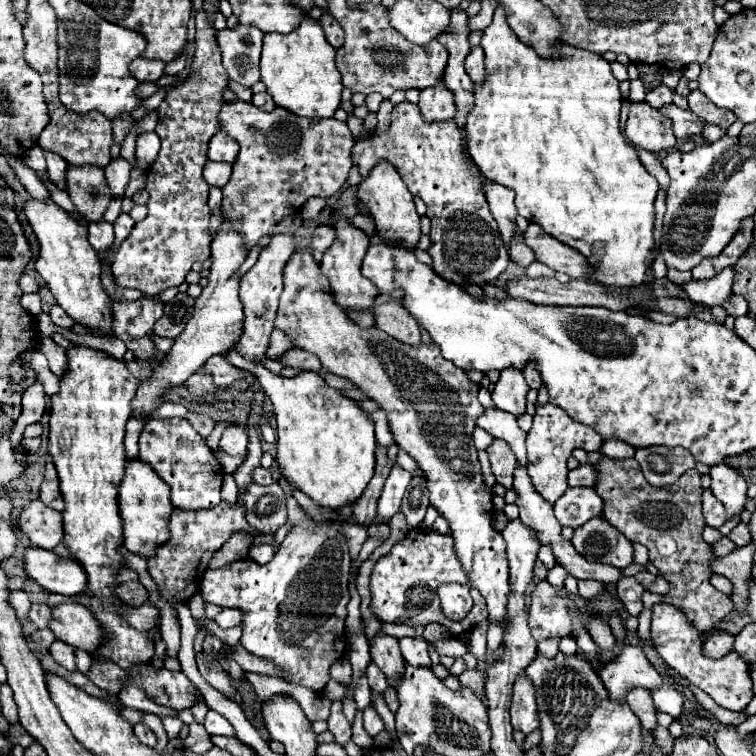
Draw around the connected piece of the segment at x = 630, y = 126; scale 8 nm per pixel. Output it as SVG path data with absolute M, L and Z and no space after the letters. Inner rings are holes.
M633 102L625 122L625 136L631 144L649 152L659 152L675 144L673 122L647 102Z

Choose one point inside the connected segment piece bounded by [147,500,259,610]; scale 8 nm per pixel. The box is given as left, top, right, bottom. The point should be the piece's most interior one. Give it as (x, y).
(177, 567)

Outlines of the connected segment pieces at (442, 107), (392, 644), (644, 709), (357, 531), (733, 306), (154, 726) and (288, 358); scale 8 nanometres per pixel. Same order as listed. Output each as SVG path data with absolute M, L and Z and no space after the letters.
M441 80L439 84L421 90L419 108L427 122L449 120L455 116L455 96L451 96L451 90L445 88Z
M377 632L369 640L369 650L371 650L371 660L385 672L389 684L395 686L397 676L403 672L403 656L397 638L385 632Z
M633 688L633 690L629 690L627 704L637 714L637 718L643 724L643 728L647 728L647 730L653 730L655 728L655 724L657 724L655 706L653 706L651 692L647 688Z
M345 524L343 532L347 534L347 540L349 540L349 553L352 564L355 564L361 546L363 546L363 542L367 540L367 528L361 528L361 526L357 526L357 524Z
M733 296L729 298L729 302L725 302L725 308L727 308L727 314L731 316L741 316L741 314L747 314L749 308L747 308L747 302L741 298L741 296Z
M143 712L143 720L141 720L141 722L147 724L147 728L151 728L157 736L167 736L167 734L165 734L165 728L163 728L163 722L161 722L159 716L155 716L155 714L151 714L151 712Z
M293 348L286 351L280 358L280 362L284 367L295 367L317 373L319 373L322 368L317 356L300 348Z

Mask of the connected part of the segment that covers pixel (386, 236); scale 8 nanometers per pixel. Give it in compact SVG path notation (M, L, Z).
M379 160L377 168L373 168L371 174L367 174L361 180L361 184L357 186L357 198L367 206L367 210L375 218L377 230L383 240L401 244L407 248L417 246L421 230L419 230L419 214L415 210L413 196L407 190L407 186L403 184L399 172L395 172L395 168L391 168L391 164L387 164L387 160Z

